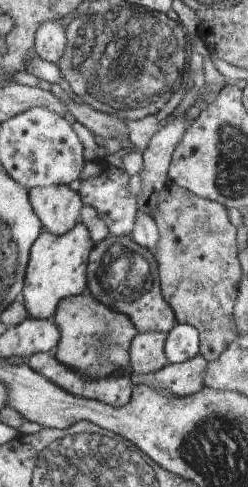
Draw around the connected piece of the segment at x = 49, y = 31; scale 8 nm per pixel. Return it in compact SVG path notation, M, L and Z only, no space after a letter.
M59 19L44 22L37 31L36 53L43 60L59 64L69 48L68 26L62 26Z

